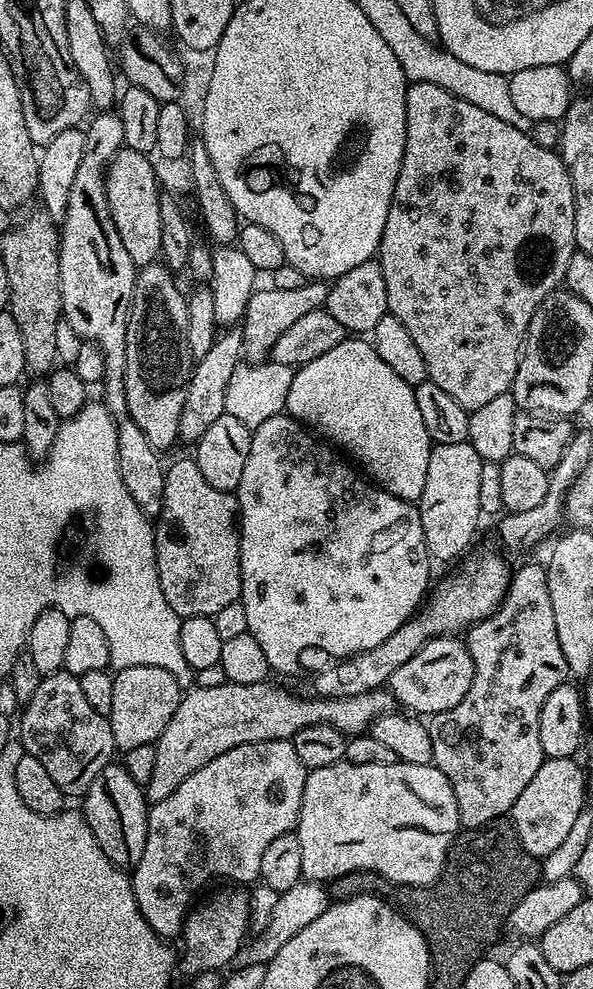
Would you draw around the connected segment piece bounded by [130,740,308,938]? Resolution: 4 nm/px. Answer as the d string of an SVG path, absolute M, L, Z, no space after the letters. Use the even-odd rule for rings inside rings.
M291 740L246 743L206 762L206 766L202 766L202 770L194 770L194 774L190 774L174 794L151 805L148 809L146 850L130 872L136 905L150 930L162 938L179 937L184 930L184 917L194 904L192 895L203 893L204 884L211 880L224 880L220 882L231 882L236 886L251 885L251 880L259 881L262 854L270 842L295 829L307 777L308 769L298 757Z

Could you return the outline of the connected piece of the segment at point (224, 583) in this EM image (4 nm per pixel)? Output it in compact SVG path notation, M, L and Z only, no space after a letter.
M195 459L176 460L167 465L164 477L166 490L162 498L162 510L154 524L156 534L156 569L162 586L162 594L166 594L166 602L170 602L170 610L180 617L211 616L219 617L219 612L235 605L240 598L242 586L242 566L240 565L240 525L238 523L238 505L231 492L214 490L206 478L202 478L202 470L198 470Z

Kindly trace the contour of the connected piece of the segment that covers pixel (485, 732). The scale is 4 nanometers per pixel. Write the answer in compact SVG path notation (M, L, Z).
M543 563L524 564L515 569L508 592L494 614L472 625L466 632L470 658L474 662L474 682L466 690L466 698L450 710L442 710L427 721L430 742L434 742L432 763L450 782L458 802L460 827L475 830L507 817L518 794L526 790L530 778L538 774L538 766L546 759L542 738L538 738L538 722L546 698L569 679L568 663L558 644L554 626L554 606L550 606L550 586Z

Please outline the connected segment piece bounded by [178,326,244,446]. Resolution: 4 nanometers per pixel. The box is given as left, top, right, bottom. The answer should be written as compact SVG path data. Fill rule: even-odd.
M233 326L221 331L216 337L214 346L210 346L207 354L202 354L202 358L195 361L192 377L186 390L186 406L182 406L182 418L178 422L180 440L188 443L188 446L195 445L196 441L206 434L206 430L218 418L226 415L226 386L230 386L230 377L234 375L234 370L242 362L244 356L244 334L239 327Z

